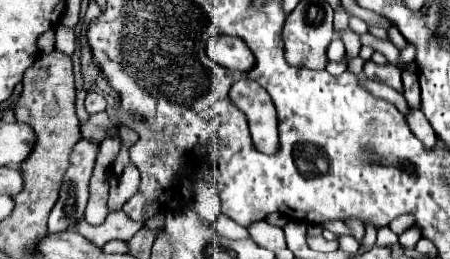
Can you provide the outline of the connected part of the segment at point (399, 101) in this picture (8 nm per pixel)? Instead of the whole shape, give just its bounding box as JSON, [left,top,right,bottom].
[356,73,408,115]

